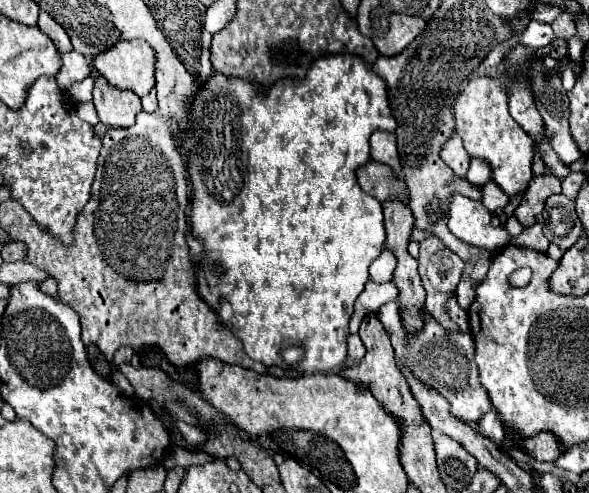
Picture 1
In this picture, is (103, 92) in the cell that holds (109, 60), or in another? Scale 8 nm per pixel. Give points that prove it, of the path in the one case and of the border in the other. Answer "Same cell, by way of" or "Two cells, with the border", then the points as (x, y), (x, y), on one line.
Two cells, with the border (92, 70), (95, 70), (101, 79), (106, 79), (110, 86), (119, 88), (121, 91), (132, 91), (141, 97)

